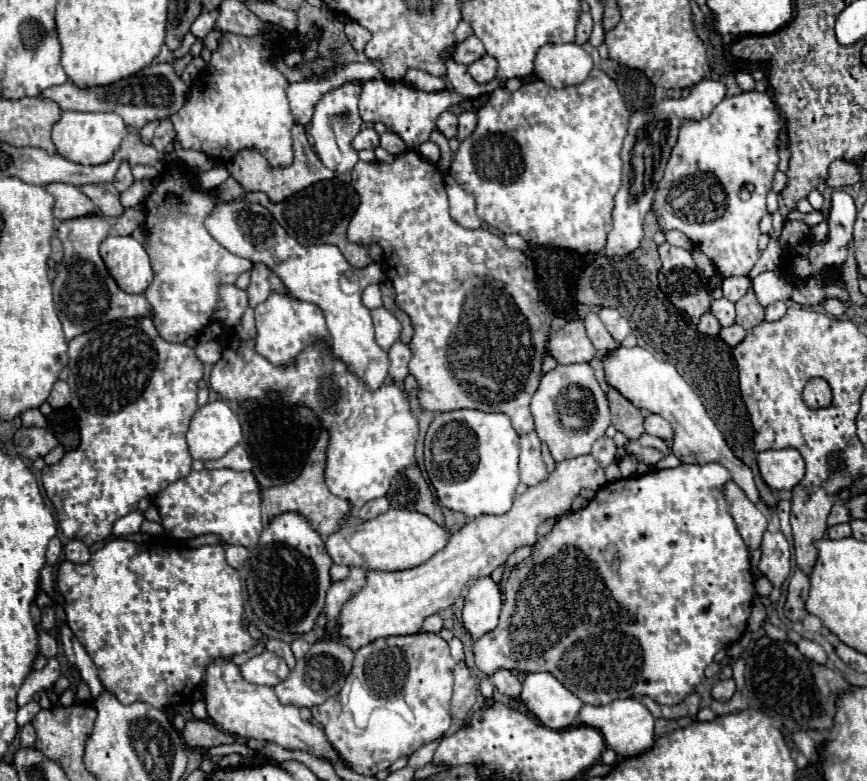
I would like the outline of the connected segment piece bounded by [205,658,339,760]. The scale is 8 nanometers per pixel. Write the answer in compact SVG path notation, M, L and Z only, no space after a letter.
M213 658L205 668L205 704L209 718L221 726L225 732L241 738L255 738L265 742L275 742L289 750L305 750L315 754L317 758L337 760L337 752L325 740L321 728L311 722L303 722L299 718L297 706L281 704L275 690L271 686L257 686L243 678L241 666L237 666L231 658Z

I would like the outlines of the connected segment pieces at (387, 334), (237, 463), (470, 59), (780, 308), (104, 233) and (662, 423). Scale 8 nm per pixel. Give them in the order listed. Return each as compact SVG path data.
M375 308L371 310L373 316L373 326L375 326L375 336L377 336L377 344L381 344L381 348L391 348L401 334L401 324L395 318L395 314L391 314L387 308Z
M243 446L233 448L233 452L227 452L221 460L207 460L205 468L219 470L219 468L231 468L231 470L251 470L251 460Z
M469 36L465 42L457 44L457 48L453 52L453 60L457 64L465 64L465 66L473 64L481 56L485 56L485 46L477 36Z
M775 302L771 304L769 308L765 308L765 320L773 322L773 320L779 320L787 312L787 304L785 302Z
M103 212L65 220L57 230L59 232L57 236L63 242L65 256L63 256L63 262L57 266L57 276L53 280L53 300L67 340L95 328L101 322L153 314L143 294L133 296L133 294L121 292L121 288L107 272L99 256L99 244L111 234L111 230L113 230L111 218L107 218Z
M649 414L649 416L645 418L645 432L651 434L651 436L661 438L661 440L665 440L665 442L671 442L671 440L675 438L675 432L673 432L671 424L669 424L665 418L657 416L657 414Z

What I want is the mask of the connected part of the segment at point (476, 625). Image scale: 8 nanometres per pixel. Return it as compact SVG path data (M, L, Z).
M489 576L475 580L465 596L463 626L473 638L481 638L497 626L501 612L501 590Z

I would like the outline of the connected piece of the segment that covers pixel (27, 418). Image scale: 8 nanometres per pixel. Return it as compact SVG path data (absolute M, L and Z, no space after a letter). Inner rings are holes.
M29 408L21 414L23 426L37 426L37 428L45 428L47 426L47 418L41 414L39 408Z

